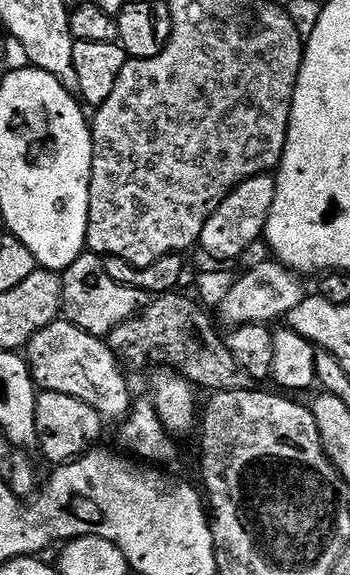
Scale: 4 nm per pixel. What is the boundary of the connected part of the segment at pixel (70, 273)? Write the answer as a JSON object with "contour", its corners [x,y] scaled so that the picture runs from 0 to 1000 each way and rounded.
{"contour":[[[249,435],[203,463],[183,468],[171,489],[177,490],[171,541],[180,555],[223,567],[223,574],[246,574],[246,581],[260,584],[306,588],[329,570],[349,567],[349,560],[400,548],[429,527],[426,510],[383,497],[349,497],[349,490],[326,490],[326,483],[303,477],[294,450]]]}

